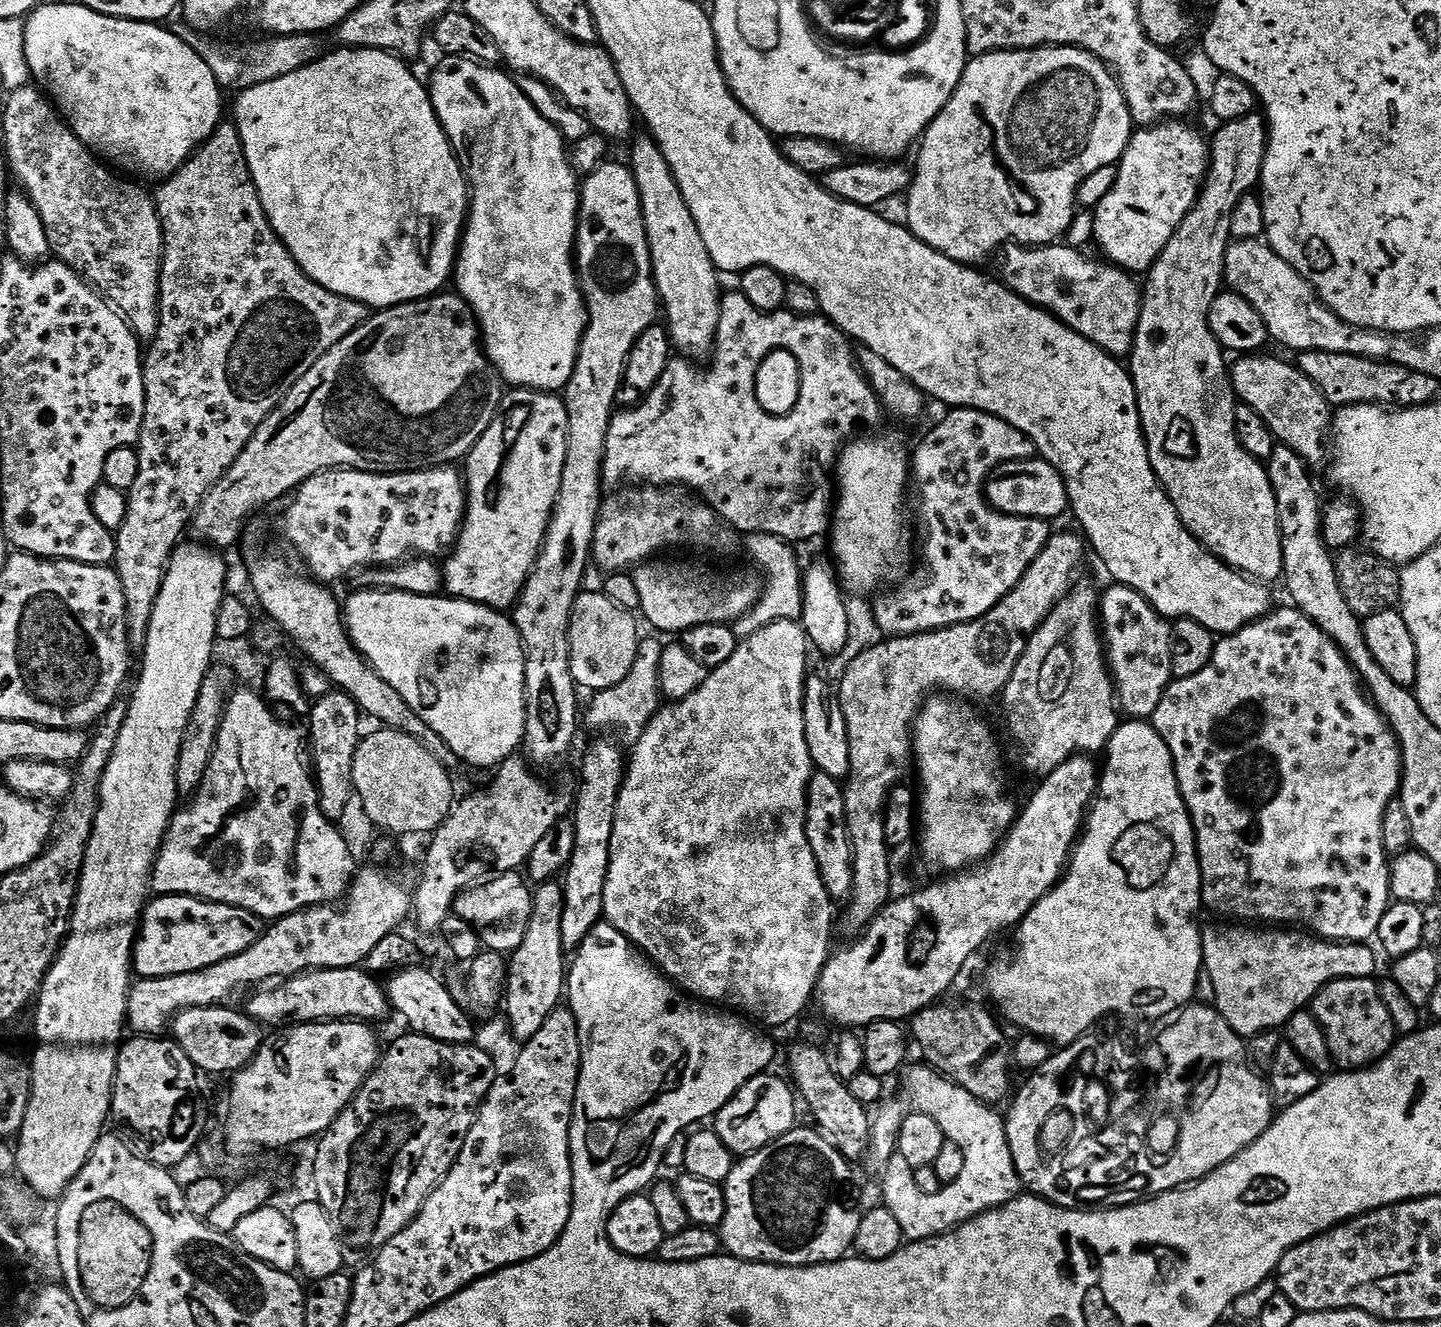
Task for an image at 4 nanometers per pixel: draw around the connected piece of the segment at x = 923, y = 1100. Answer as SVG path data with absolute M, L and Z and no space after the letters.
M923 1062L914 1064L905 1067L902 1072L911 1107L926 1114L926 1118L934 1118L934 1122L942 1126L945 1141L962 1150L962 1158L966 1158L966 1163L962 1166L962 1174L958 1174L954 1182L945 1184L942 1190L938 1190L938 1194L922 1194L922 1190L918 1190L914 1182L913 1169L906 1158L899 1154L890 1158L890 1162L882 1170L882 1204L890 1210L890 1214L894 1214L898 1226L902 1226L904 1239L908 1242L929 1240L950 1232L959 1224L981 1216L983 1212L1009 1204L1022 1192L1014 1154L1010 1154L1005 1117L993 1105L983 1104L978 1098L974 1098L974 1094L962 1090L962 1086L954 1081L947 1080L941 1072L935 1072Z

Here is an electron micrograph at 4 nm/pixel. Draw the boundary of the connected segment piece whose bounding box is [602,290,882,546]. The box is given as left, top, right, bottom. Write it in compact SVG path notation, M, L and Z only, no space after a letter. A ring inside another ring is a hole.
M739 290L725 291L720 302L720 333L716 336L714 355L711 357L712 365L705 372L699 372L693 361L688 358L673 358L669 360L662 378L646 394L639 404L617 411L612 421L608 424L606 434L606 446L604 447L604 471L602 480L605 485L624 484L629 480L632 486L687 486L695 495L699 496L705 504L708 504L724 523L735 528L737 533L747 534L761 532L762 534L776 535L780 539L787 540L793 546L800 546L803 540L812 540L829 531L830 528L830 497L834 492L834 484L830 479L830 473L844 447L853 439L854 433L864 434L867 428L876 428L882 417L882 405L874 394L872 387L868 385L868 379L858 367L857 357L849 337L845 336L839 328L835 327L831 320L823 314L814 316L798 316L795 312L781 310L779 312L763 312L758 310ZM771 352L789 352L798 358L800 367L800 393L794 410L785 416L772 416L762 406L758 406L758 394L756 393L756 375L758 366Z

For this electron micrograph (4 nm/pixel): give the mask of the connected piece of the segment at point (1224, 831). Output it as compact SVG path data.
M1295 606L1287 607L1277 607L1261 620L1253 620L1252 623L1246 625L1242 630L1232 632L1229 636L1220 636L1216 641L1216 649L1212 655L1212 661L1206 666L1206 670L1198 670L1198 674L1194 674L1190 678L1173 679L1168 689L1162 694L1162 702L1158 702L1158 710L1154 710L1150 722L1156 727L1158 734L1162 734L1166 746L1170 746L1170 754L1174 762L1180 793L1184 799L1184 804L1188 808L1188 813L1192 815L1192 828L1196 831L1196 851L1200 853L1200 899L1203 907L1205 909L1213 908L1220 916L1237 916L1240 919L1237 921L1240 922L1273 920L1276 923L1273 925L1295 926L1297 929L1307 930L1311 935L1321 940L1331 940L1338 944L1363 944L1375 937L1378 926L1382 922L1382 916L1386 914L1388 905L1392 900L1390 874L1388 873L1390 856L1385 851L1383 844L1383 826L1385 811L1393 806L1400 791L1400 777L1402 775L1400 743L1396 741L1392 727L1388 725L1380 709L1366 695L1360 677L1356 675L1356 671L1352 669L1352 664L1342 654L1340 647L1321 628L1314 626L1314 622L1310 622L1310 618L1306 618L1306 614L1302 614L1299 608Z

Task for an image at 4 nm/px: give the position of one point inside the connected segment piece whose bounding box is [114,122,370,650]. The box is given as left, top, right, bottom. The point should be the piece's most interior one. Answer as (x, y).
(240, 324)

